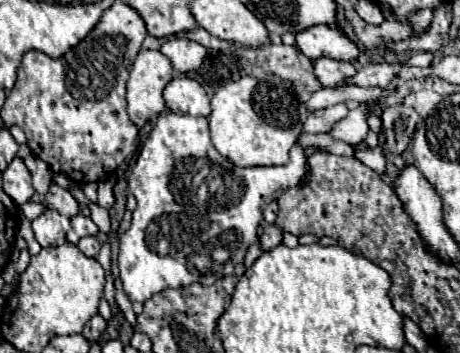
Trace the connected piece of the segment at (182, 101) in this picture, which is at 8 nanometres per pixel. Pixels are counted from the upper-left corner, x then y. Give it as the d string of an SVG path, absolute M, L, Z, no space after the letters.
M174 77L164 87L166 107L174 113L210 115L210 97L204 87L190 77Z

